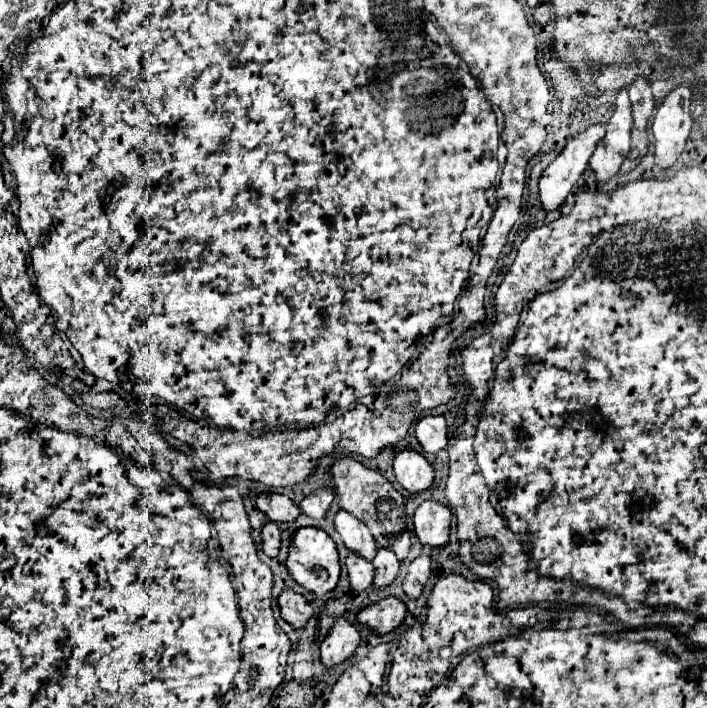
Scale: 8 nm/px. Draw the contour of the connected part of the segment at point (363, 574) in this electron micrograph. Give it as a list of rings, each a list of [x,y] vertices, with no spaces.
[[[349,551],[345,567],[349,571],[349,581],[355,585],[355,589],[367,589],[373,583],[373,565],[365,557]]]

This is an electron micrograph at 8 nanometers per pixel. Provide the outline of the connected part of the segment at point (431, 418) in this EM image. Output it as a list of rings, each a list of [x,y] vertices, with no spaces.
[[[427,415],[415,427],[415,437],[425,453],[437,453],[447,447],[447,423],[441,415]]]

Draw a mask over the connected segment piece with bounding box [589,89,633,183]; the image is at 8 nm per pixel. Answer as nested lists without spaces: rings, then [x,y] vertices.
[[[619,89],[613,117],[607,123],[607,133],[597,143],[597,149],[589,161],[589,167],[597,173],[597,179],[601,183],[609,181],[619,173],[619,167],[629,153],[631,127],[633,127],[633,117],[631,117],[631,103],[627,97],[627,89]]]

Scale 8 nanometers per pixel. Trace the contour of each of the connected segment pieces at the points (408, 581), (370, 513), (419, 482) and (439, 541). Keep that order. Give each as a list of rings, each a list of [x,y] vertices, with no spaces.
[[[423,553],[417,559],[413,559],[407,567],[407,575],[403,581],[403,591],[407,593],[407,597],[417,599],[423,591],[423,585],[429,579],[429,575],[431,575],[431,561],[429,561],[429,555]]]
[[[341,457],[337,459],[331,469],[331,479],[335,483],[335,495],[339,497],[341,509],[349,511],[351,515],[355,515],[357,519],[361,519],[371,535],[375,537],[377,545],[389,547],[397,553],[399,559],[405,559],[411,547],[411,539],[409,539],[409,521],[407,521],[407,513],[405,513],[405,497],[377,471],[365,467],[363,463],[351,459],[351,457]]]
[[[401,449],[395,453],[393,471],[397,483],[407,491],[423,491],[433,483],[433,467],[413,449]]]
[[[423,501],[415,509],[413,523],[421,545],[439,547],[449,541],[449,525],[451,525],[449,507],[437,501]]]

